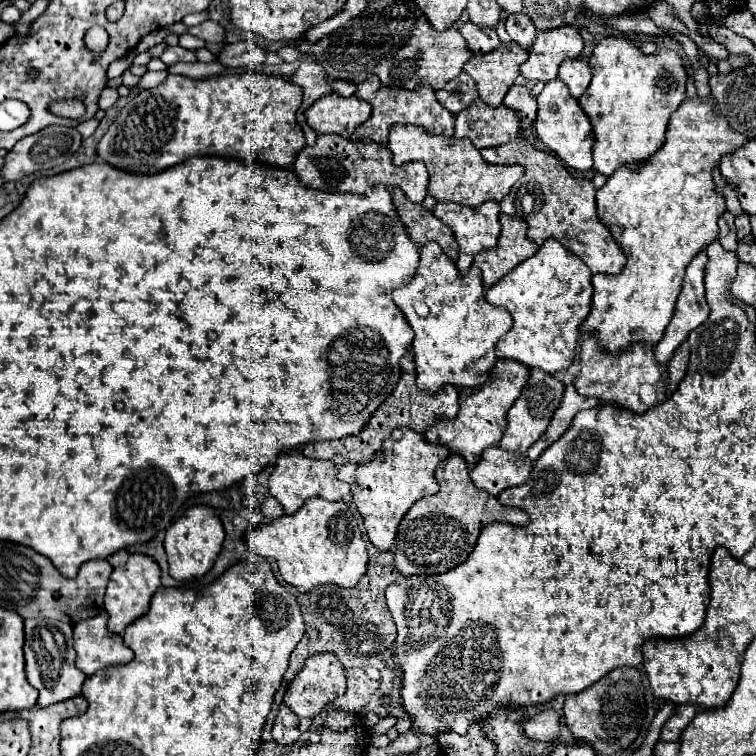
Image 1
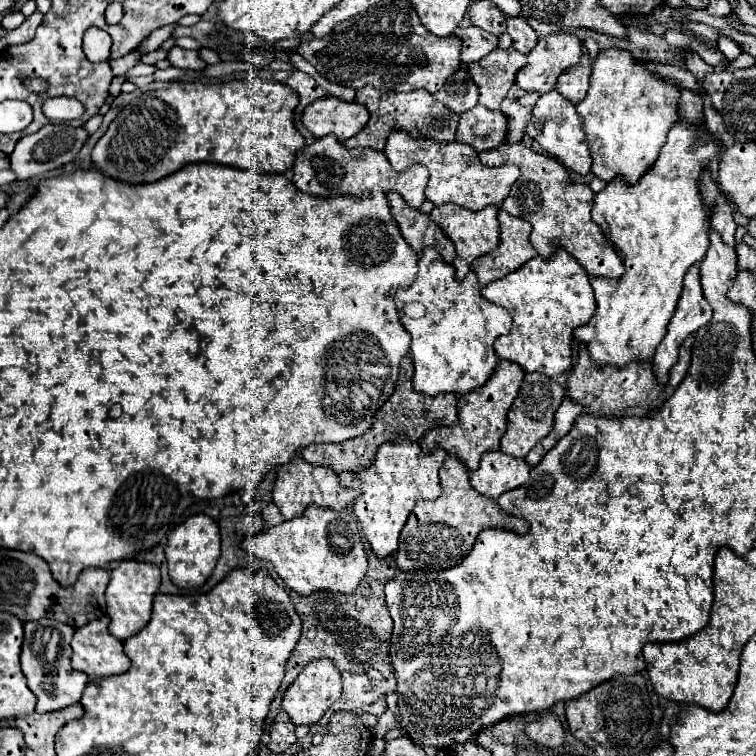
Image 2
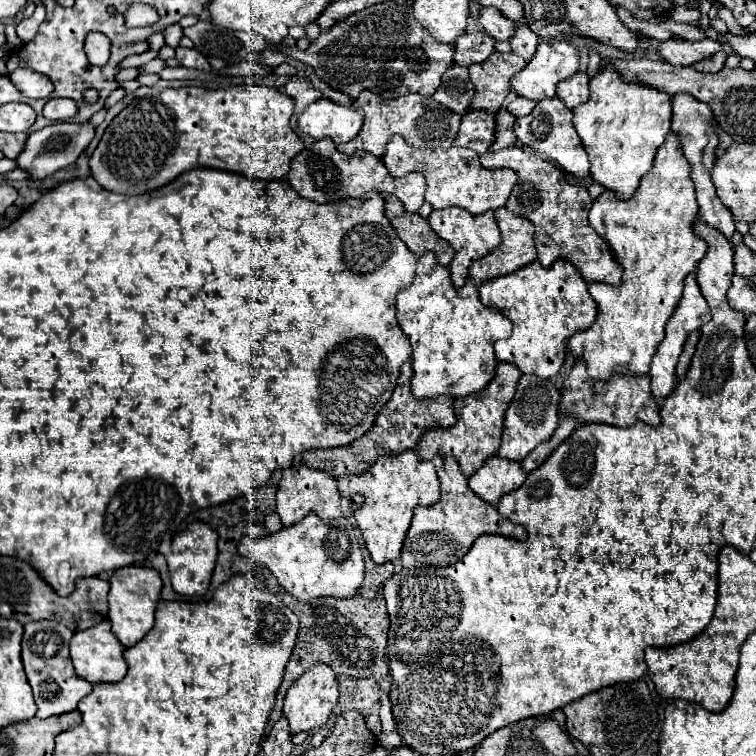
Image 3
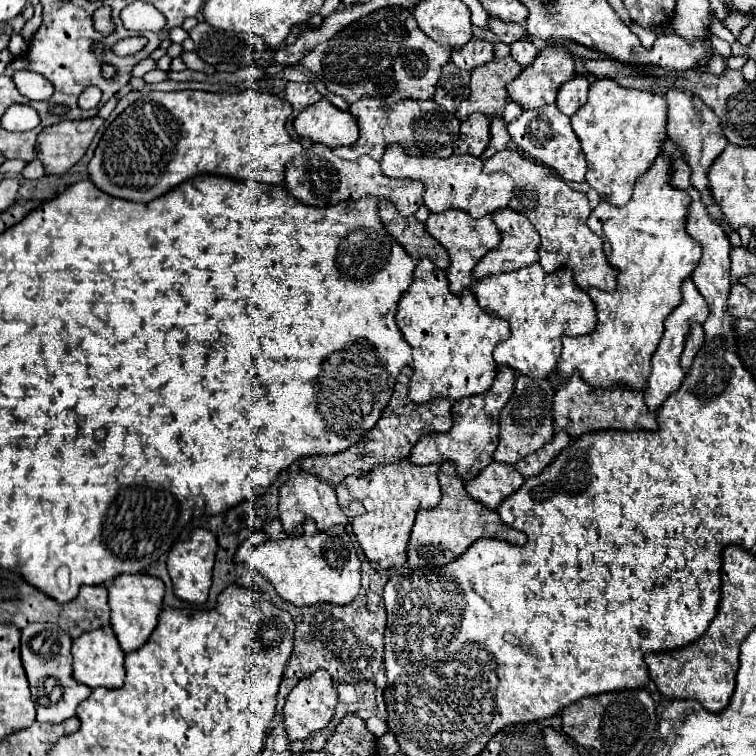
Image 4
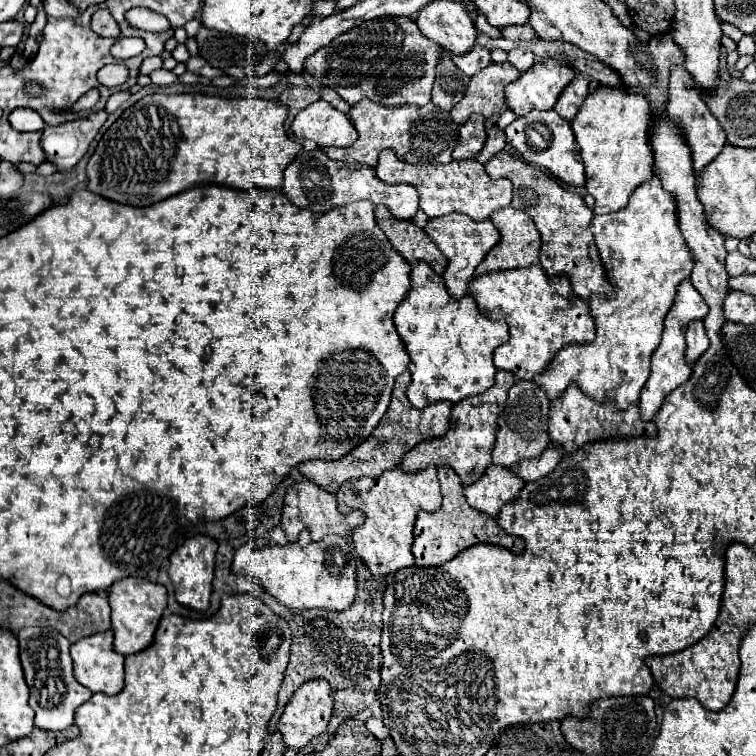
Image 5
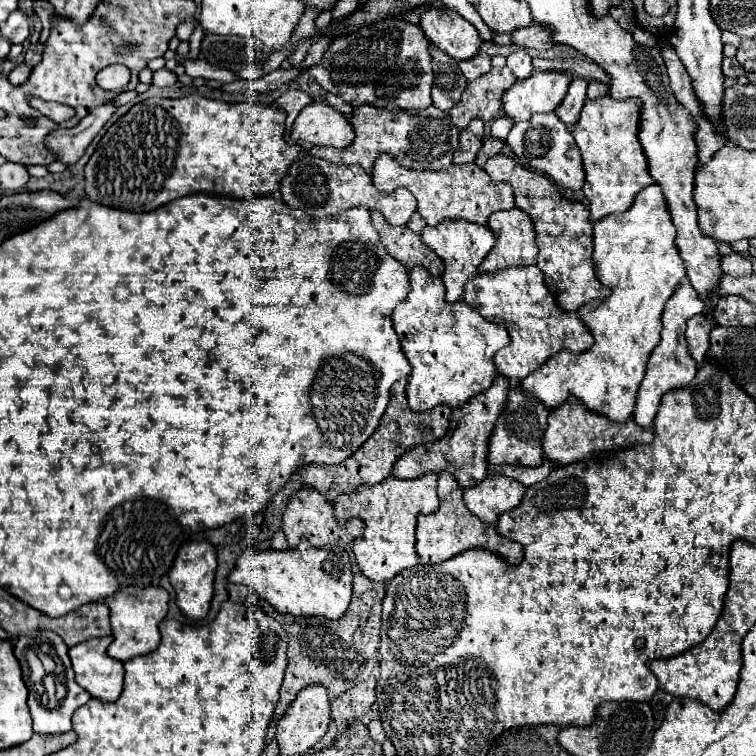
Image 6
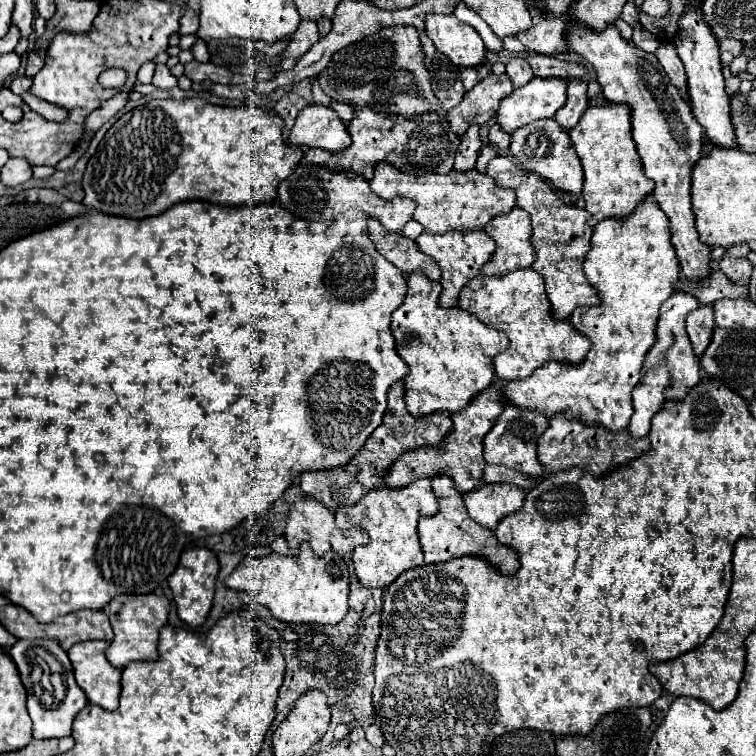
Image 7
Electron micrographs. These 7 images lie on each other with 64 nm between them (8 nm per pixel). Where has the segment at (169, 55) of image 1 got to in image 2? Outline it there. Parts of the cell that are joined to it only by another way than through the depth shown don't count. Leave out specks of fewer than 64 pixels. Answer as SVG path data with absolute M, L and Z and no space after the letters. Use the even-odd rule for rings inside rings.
M174 46L170 50L168 60L176 68L190 68L190 70L204 70L206 68L206 62L198 56L198 50L184 50L180 46Z

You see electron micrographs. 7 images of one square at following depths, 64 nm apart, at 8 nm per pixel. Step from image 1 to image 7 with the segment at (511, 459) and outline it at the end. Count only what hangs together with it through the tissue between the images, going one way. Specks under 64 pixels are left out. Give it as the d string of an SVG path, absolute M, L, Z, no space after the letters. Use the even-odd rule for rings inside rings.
M482 486L464 494L464 502L470 518L474 518L480 526L494 530L502 518L522 508L524 496L526 492L518 486Z

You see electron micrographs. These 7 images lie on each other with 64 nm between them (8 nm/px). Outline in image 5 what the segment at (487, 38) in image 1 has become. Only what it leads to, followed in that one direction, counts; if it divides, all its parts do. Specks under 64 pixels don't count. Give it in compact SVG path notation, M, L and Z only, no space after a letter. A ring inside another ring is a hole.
M476 44L472 52L464 54L464 56L452 56L452 60L456 62L456 66L466 74L466 76L474 76L478 70L486 68L492 64L490 60L490 50Z

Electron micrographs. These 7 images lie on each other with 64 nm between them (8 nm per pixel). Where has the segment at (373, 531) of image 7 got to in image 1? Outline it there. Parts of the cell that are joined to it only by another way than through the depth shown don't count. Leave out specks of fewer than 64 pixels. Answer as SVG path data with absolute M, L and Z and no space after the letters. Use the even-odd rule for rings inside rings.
M408 428L394 430L392 436L384 442L384 448L366 464L348 462L338 468L338 478L344 482L354 484L354 498L368 540L376 546L376 550L386 552L394 544L400 520L412 508L412 504L428 494L438 492L438 482L434 478L436 466L448 458L448 450L444 446L424 442L422 434L416 434Z

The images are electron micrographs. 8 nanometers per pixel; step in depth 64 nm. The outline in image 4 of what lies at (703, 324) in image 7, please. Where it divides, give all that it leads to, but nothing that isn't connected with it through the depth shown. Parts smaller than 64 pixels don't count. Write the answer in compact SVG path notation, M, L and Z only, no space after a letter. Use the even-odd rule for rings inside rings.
M694 324L686 336L686 346L684 346L684 352L682 352L682 358L680 358L680 364L682 368L688 372L690 366L692 366L692 360L694 356L698 354L698 350L704 346L704 330L702 330L702 324Z

